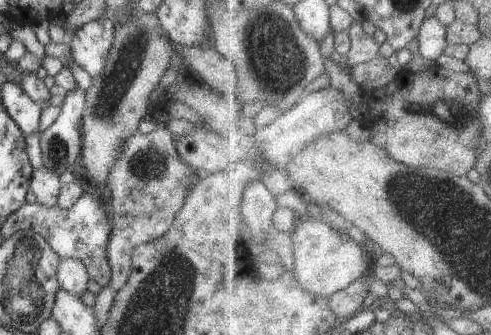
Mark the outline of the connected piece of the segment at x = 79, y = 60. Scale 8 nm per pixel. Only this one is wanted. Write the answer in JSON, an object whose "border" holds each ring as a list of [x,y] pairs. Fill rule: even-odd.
{"border":[[[102,16],[84,24],[68,40],[73,62],[92,77],[106,66],[114,42],[114,24],[115,21]]]}

